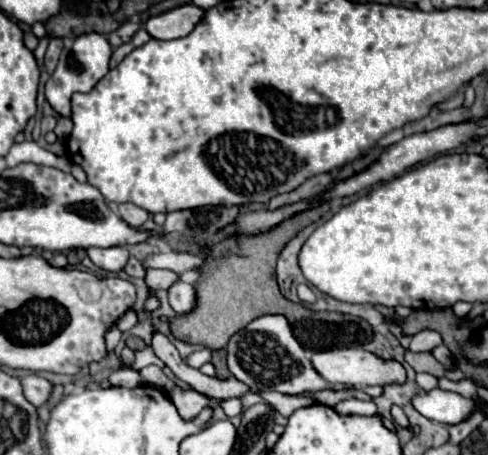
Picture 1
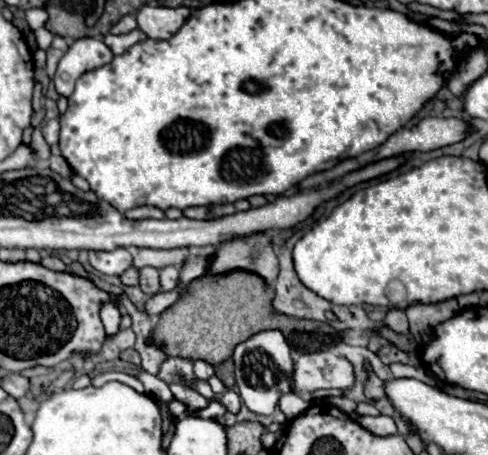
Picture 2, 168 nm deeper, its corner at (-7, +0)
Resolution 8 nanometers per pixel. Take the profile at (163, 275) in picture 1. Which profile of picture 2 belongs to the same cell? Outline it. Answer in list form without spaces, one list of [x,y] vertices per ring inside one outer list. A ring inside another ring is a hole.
[[[140,267],[138,275],[140,275],[140,289],[146,295],[154,295],[160,291],[160,277],[158,277],[160,273],[154,267]]]

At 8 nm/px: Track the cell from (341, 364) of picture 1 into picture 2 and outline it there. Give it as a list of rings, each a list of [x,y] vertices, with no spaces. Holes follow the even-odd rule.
[[[296,351],[292,359],[292,391],[296,395],[308,395],[316,389],[346,389],[354,383],[352,365],[334,351]]]

